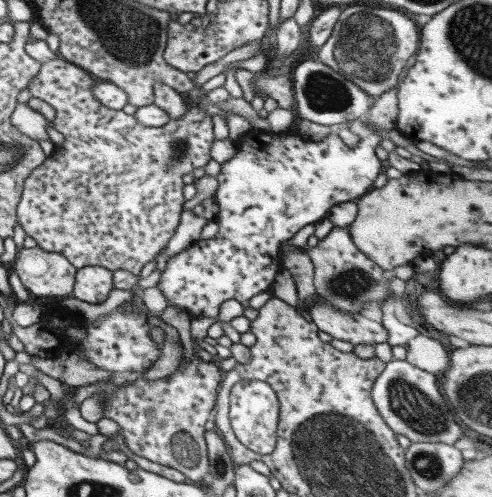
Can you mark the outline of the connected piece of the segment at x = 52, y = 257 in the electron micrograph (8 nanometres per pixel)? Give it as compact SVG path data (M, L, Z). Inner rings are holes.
M37 246L21 247L13 260L13 271L35 297L71 296L76 269L64 256Z

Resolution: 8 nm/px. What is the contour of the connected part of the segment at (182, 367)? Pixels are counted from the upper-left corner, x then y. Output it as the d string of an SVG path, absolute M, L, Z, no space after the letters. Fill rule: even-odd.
M195 352L189 362L183 361L182 356L176 370L169 376L156 380L145 380L141 377L133 382L114 386L112 393L104 400L101 416L121 426L125 444L133 454L178 470L189 480L201 480L208 474L203 424L216 400L216 392L221 380L218 367L212 361L203 362Z

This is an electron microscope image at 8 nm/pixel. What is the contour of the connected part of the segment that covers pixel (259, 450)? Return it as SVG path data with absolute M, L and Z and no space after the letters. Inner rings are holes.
M242 380L235 384L229 393L229 410L227 417L236 436L250 451L260 455L269 454L276 443L276 424L279 404L272 388L259 380Z

